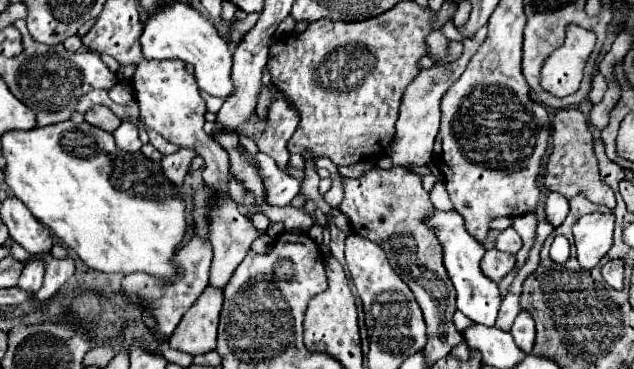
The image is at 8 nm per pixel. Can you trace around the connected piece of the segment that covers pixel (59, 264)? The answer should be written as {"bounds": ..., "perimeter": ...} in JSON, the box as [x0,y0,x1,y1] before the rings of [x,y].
{"bounds":[36,257,74,305],"perimeter":[[[46,257],[44,285],[36,293],[36,303],[42,305],[44,301],[48,301],[66,283],[66,279],[72,277],[72,275],[74,275],[74,259],[72,257],[66,257],[66,259]]]}

